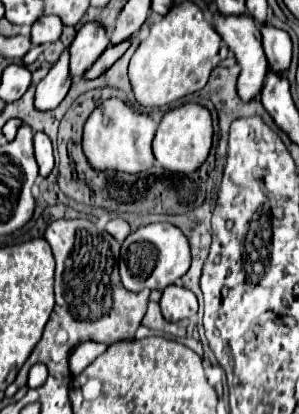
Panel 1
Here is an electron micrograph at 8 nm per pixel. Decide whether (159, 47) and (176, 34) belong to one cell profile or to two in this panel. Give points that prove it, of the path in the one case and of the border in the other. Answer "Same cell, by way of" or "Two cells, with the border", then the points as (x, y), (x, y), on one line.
Same cell, by way of (170, 46)

